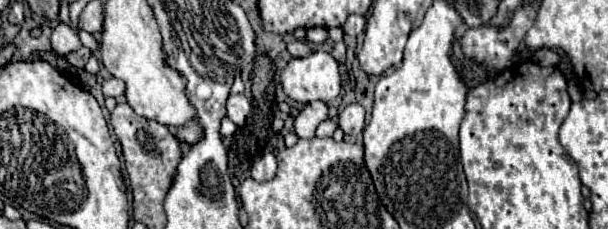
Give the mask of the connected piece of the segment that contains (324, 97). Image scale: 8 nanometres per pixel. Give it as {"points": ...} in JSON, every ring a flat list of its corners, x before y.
{"points":[[325,51,291,59,281,73,281,83,289,99,297,103,313,103,317,99,329,103,341,93,339,63]]}

